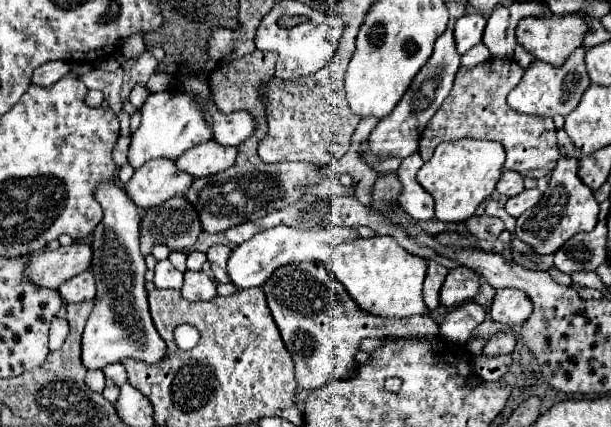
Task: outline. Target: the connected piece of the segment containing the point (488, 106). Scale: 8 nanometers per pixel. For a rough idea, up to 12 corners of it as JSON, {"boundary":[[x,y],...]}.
{"boundary":[[515,60],[459,68],[419,138],[497,140],[505,170],[541,178],[561,158],[551,118],[507,104]]}

